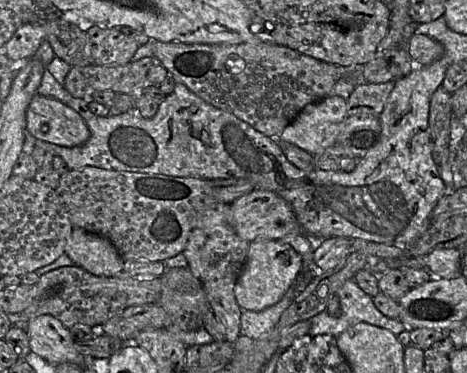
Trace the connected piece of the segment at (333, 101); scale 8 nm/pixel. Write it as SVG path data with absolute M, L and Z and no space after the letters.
M329 95L305 106L278 138L296 145L312 155L318 154L337 143L341 124L347 116L347 100L341 96Z

